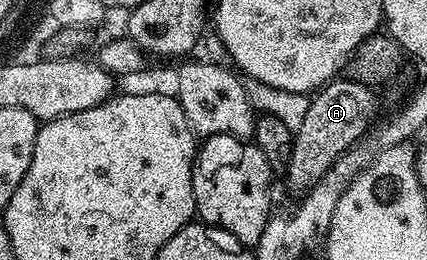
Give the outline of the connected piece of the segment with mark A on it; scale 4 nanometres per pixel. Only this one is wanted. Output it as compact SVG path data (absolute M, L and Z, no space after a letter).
M339 77L310 96L311 104L304 109L299 127L297 123L294 128L293 157L289 157L285 172L287 183L293 190L299 191L298 193L306 192L307 188L313 186L335 164L344 151L351 150L366 136L363 134L367 130L372 130L376 122L375 110L379 107L379 99L375 95L378 94L364 83Z

